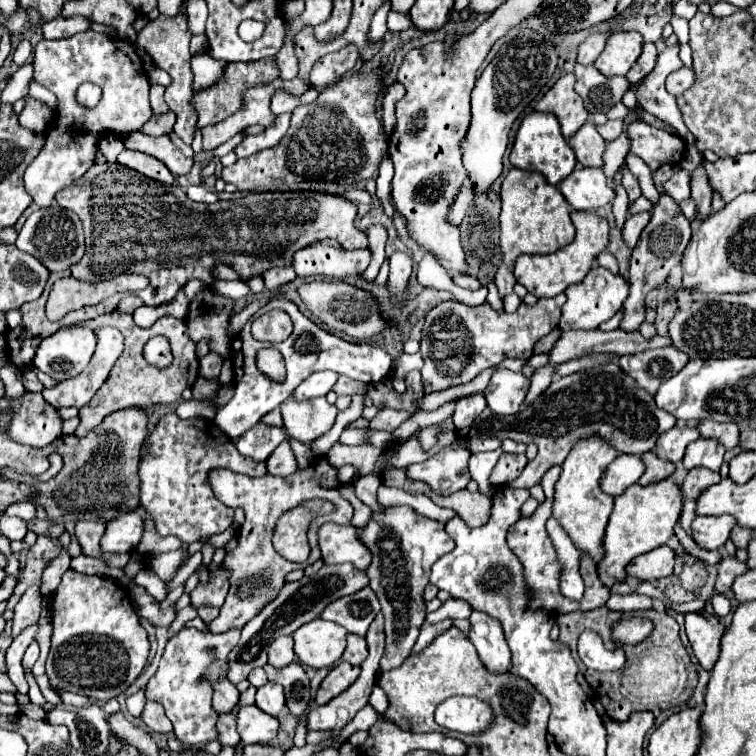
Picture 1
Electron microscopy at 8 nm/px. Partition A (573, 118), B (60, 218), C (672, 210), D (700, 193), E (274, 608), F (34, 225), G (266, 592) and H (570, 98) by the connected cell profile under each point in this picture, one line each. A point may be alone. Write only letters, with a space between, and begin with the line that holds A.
A H
B F
C
D
E
G

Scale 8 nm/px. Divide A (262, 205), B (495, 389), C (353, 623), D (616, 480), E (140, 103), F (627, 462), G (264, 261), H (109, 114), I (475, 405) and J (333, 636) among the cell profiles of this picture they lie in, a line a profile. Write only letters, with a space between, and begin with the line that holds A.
A G
B
C
D F
E H
I
J

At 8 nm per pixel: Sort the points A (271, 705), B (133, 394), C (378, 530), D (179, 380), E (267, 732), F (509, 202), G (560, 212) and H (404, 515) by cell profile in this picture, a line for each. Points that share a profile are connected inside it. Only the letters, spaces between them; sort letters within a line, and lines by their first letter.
A
B D
C H
E
F G

